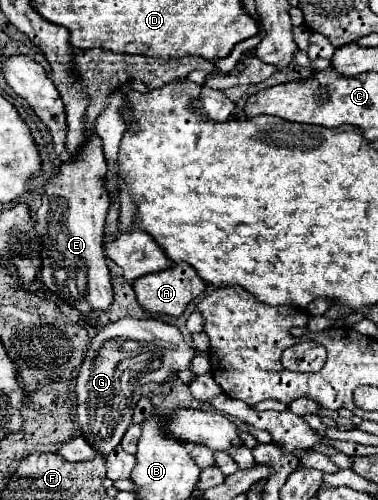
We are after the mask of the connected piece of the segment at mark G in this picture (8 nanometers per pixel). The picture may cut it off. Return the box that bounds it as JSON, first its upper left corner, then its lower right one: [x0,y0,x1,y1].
[76,318,196,454]

